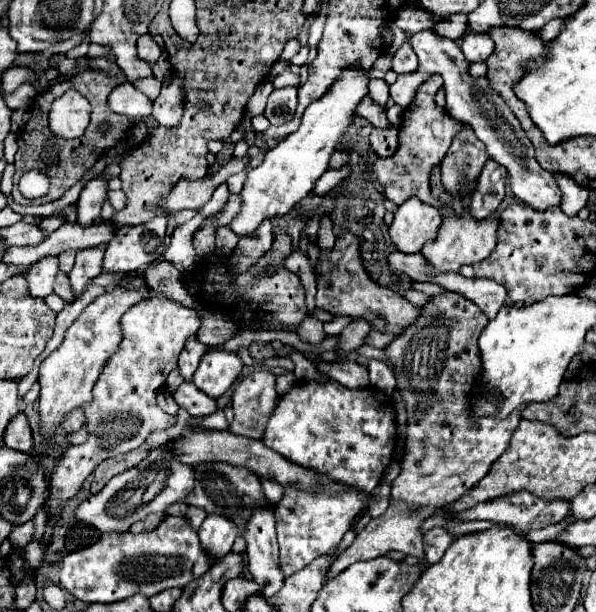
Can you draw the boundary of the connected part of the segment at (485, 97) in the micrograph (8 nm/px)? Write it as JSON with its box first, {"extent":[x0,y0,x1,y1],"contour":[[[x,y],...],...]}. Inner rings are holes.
{"extent":[381,19,561,211],"contour":[[[393,19],[385,21],[385,25],[381,27],[381,39],[383,39],[385,51],[391,55],[407,41],[407,43],[411,43],[411,47],[415,49],[415,53],[419,57],[417,71],[412,73],[411,76],[399,75],[397,81],[390,86],[390,97],[397,105],[407,107],[411,103],[411,99],[415,97],[415,87],[419,87],[419,83],[423,83],[423,79],[427,79],[427,75],[439,73],[445,79],[449,115],[453,119],[457,119],[457,121],[469,123],[473,127],[475,135],[487,145],[489,157],[495,159],[497,163],[501,163],[503,167],[507,167],[511,189],[517,195],[517,199],[521,199],[523,203],[527,203],[527,205],[531,205],[531,207],[535,207],[539,211],[561,203],[561,191],[559,191],[557,183],[553,181],[551,173],[545,171],[537,163],[537,159],[533,155],[533,145],[529,143],[529,139],[527,139],[525,131],[521,129],[517,117],[507,107],[507,103],[503,103],[503,99],[495,91],[491,91],[491,87],[489,87],[485,77],[475,79],[475,77],[471,77],[467,73],[467,65],[469,63],[463,59],[463,53],[457,47],[455,41],[451,41],[447,37],[439,37],[433,31],[407,33],[407,31],[399,29]]]}

